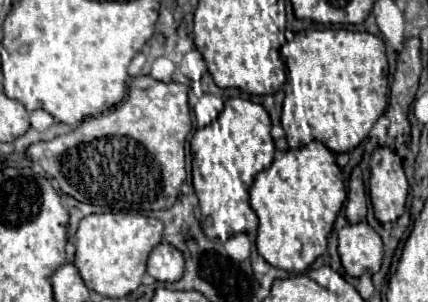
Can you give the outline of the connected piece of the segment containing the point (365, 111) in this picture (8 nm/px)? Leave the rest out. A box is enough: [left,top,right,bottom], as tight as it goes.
[280,30,388,154]

